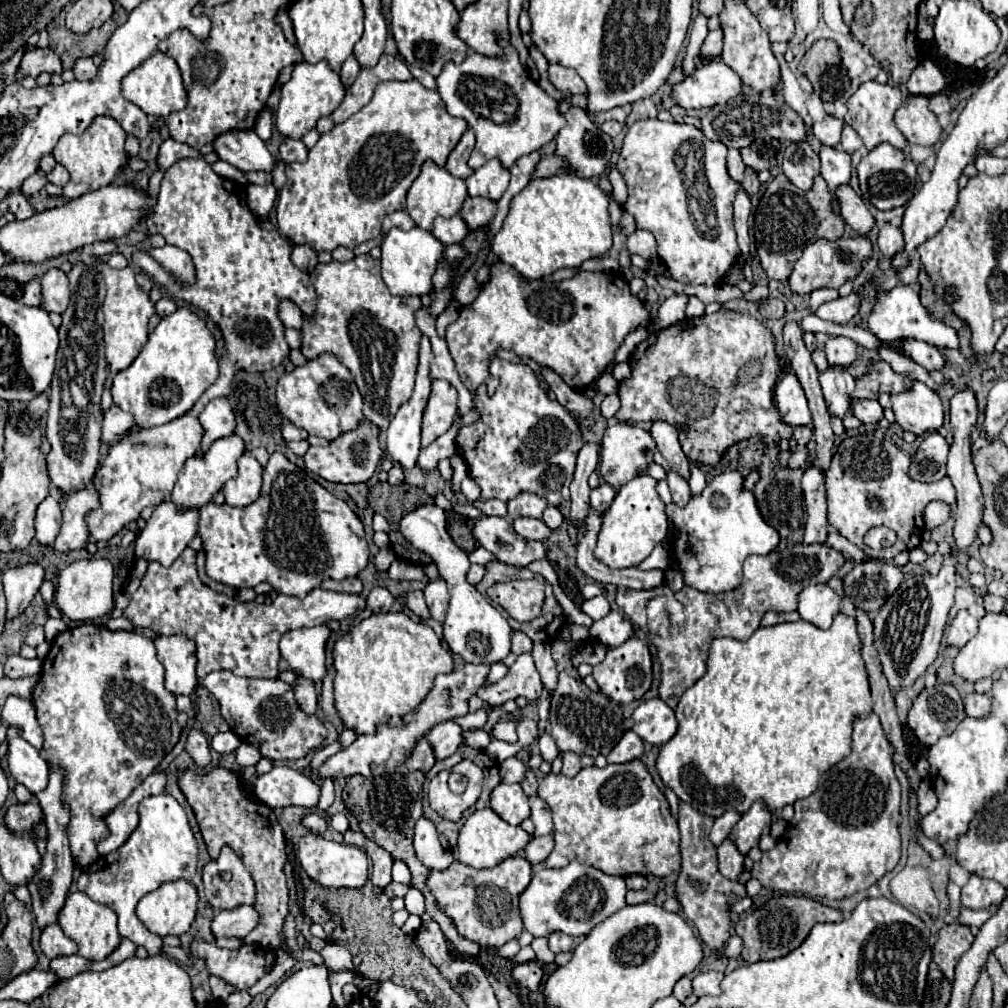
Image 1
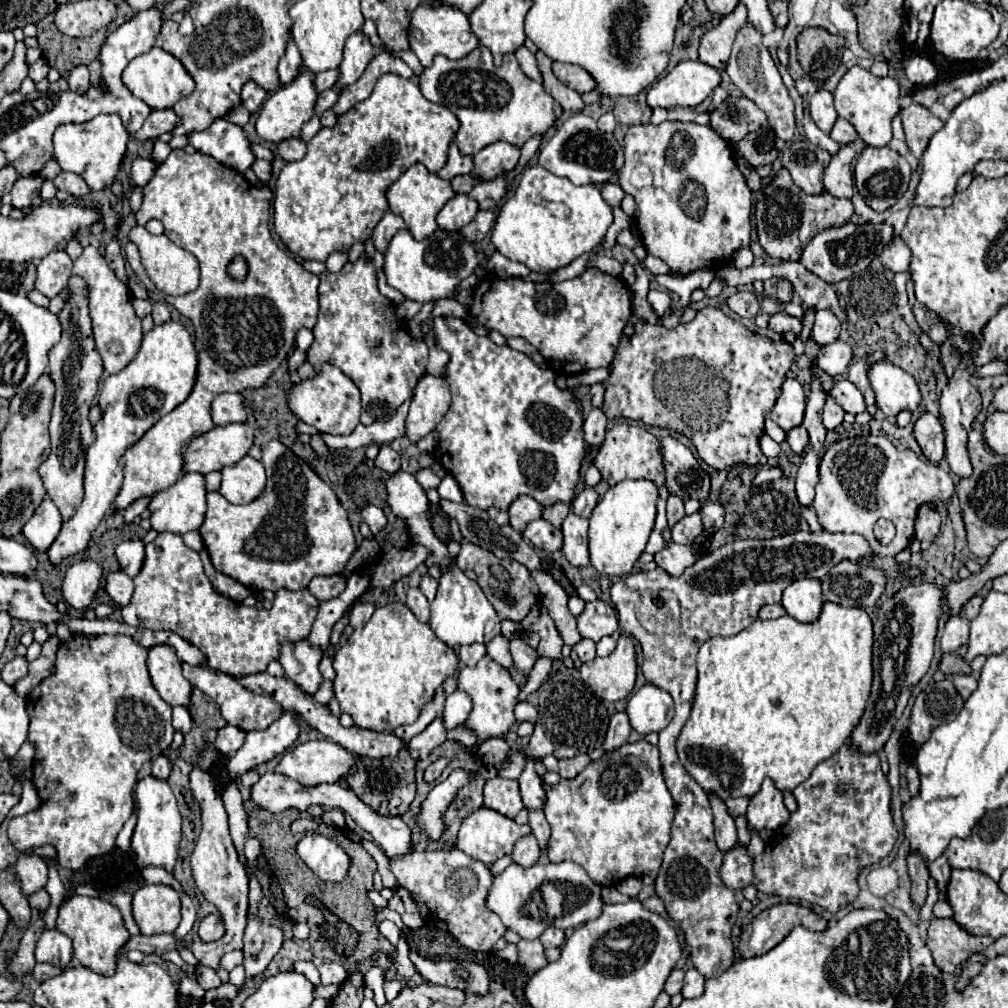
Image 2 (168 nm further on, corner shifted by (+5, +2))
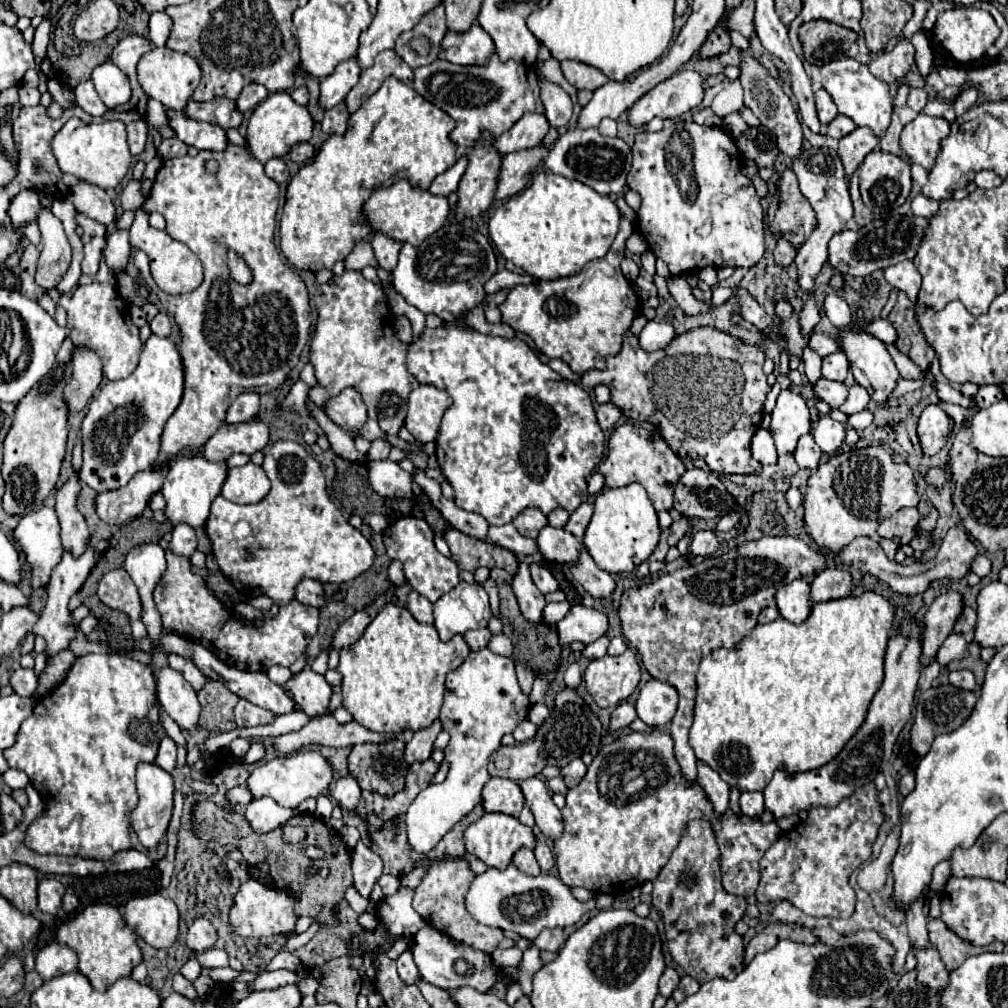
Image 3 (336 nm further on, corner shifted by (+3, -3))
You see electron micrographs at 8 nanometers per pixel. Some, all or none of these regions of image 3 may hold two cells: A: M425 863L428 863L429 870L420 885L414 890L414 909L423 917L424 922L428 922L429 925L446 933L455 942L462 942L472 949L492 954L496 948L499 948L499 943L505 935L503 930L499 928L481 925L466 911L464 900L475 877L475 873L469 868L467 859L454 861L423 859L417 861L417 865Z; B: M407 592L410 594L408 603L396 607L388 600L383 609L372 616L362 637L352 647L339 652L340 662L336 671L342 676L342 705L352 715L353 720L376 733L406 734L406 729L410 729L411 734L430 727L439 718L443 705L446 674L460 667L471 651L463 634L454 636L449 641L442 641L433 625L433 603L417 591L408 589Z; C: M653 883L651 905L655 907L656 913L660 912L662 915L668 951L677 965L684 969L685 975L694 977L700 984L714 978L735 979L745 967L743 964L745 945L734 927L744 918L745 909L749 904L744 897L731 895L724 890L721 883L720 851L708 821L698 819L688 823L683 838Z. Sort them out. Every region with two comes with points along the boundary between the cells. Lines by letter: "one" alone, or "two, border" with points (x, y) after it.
A: one
B: two, border (404, 604), (417, 620), (432, 624)
C: one

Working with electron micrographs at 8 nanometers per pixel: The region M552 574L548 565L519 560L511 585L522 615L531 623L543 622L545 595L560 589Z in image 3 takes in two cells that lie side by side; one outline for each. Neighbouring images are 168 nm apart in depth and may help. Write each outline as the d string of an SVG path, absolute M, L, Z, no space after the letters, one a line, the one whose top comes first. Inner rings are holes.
M528 559L519 560L518 569L513 575L511 585L522 615L531 623L542 623L547 601L532 580L529 564Z
M530 562L529 567L532 580L534 580L534 584L536 584L536 588L538 588L544 596L548 593L559 591L559 583L554 579L554 575L552 575L553 573L548 565Z

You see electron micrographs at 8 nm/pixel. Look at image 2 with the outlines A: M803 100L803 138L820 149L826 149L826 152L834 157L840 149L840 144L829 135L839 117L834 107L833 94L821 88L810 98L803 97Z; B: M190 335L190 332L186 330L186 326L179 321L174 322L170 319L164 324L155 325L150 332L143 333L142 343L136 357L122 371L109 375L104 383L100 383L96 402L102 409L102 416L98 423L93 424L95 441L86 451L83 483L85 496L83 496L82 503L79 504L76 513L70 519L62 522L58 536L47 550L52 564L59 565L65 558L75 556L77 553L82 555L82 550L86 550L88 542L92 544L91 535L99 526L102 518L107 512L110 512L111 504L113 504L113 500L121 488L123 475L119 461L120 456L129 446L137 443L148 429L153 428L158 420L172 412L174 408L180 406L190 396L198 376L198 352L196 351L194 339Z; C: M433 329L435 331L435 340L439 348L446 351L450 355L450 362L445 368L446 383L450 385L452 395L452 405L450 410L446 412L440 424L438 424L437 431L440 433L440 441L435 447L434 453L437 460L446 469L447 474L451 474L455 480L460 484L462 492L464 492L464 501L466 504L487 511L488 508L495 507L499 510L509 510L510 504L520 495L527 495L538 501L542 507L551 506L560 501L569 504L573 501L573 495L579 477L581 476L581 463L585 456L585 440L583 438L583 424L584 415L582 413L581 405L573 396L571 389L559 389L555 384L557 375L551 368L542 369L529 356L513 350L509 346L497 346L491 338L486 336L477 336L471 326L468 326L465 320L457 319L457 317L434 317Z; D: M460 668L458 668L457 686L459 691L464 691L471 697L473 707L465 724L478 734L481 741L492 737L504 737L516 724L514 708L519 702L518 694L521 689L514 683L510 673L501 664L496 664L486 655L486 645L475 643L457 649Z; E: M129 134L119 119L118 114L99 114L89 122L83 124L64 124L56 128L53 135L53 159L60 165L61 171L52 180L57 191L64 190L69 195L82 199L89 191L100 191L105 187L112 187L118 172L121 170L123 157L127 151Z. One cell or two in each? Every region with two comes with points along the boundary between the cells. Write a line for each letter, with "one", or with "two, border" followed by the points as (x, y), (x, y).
A: two, border (807, 98), (806, 105), (809, 117), (828, 134)
B: one
C: one
D: two, border (485, 655), (472, 667), (465, 664), (460, 665)
E: two, border (61, 171), (67, 170), (77, 173), (85, 181), (89, 190)

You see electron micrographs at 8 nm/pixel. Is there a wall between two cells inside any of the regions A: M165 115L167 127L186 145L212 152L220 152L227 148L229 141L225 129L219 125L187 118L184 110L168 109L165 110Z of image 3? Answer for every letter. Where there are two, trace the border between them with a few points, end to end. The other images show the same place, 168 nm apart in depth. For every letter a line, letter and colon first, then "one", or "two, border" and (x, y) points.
A: one

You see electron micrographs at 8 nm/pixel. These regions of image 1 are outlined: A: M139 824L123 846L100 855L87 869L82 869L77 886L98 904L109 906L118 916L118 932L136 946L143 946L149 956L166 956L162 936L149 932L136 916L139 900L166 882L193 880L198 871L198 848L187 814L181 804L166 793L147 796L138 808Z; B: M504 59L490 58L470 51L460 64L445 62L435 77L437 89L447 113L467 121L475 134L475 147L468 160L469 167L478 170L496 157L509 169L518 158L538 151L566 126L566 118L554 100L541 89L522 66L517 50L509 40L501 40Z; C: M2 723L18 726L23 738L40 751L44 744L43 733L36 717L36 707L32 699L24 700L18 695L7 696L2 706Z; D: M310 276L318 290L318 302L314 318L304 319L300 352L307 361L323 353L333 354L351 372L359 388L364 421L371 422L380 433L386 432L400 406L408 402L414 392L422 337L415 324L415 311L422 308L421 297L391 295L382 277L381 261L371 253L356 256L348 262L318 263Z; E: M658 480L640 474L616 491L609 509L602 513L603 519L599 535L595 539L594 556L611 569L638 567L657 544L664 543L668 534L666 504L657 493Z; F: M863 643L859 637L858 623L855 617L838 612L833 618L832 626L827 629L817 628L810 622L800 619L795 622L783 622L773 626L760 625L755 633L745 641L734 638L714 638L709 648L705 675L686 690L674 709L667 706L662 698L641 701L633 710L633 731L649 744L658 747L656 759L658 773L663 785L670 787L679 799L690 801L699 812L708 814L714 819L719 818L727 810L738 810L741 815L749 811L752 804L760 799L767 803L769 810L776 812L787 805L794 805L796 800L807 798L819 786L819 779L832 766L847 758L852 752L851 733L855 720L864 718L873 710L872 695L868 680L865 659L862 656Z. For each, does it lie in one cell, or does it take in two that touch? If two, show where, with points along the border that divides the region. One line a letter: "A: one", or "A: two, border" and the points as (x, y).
A: one
B: one
C: one
D: one
E: one
F: two, border (674, 709), (674, 716), (677, 722), (676, 731), (659, 748)

